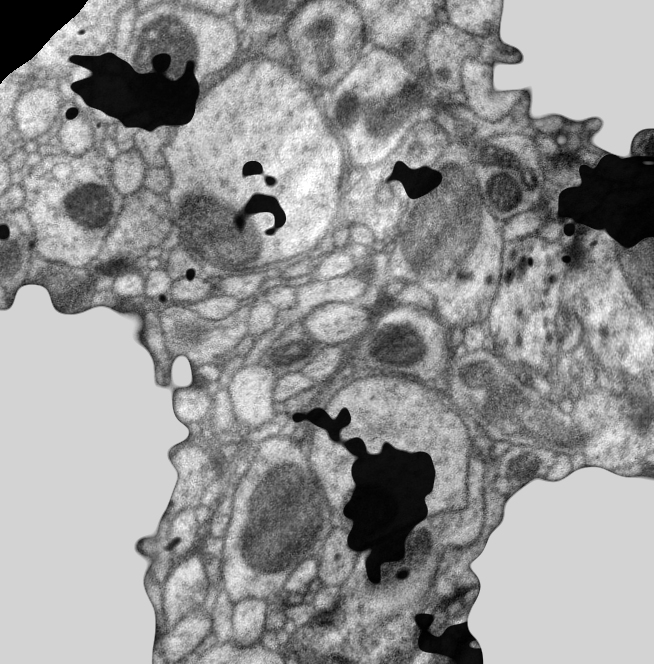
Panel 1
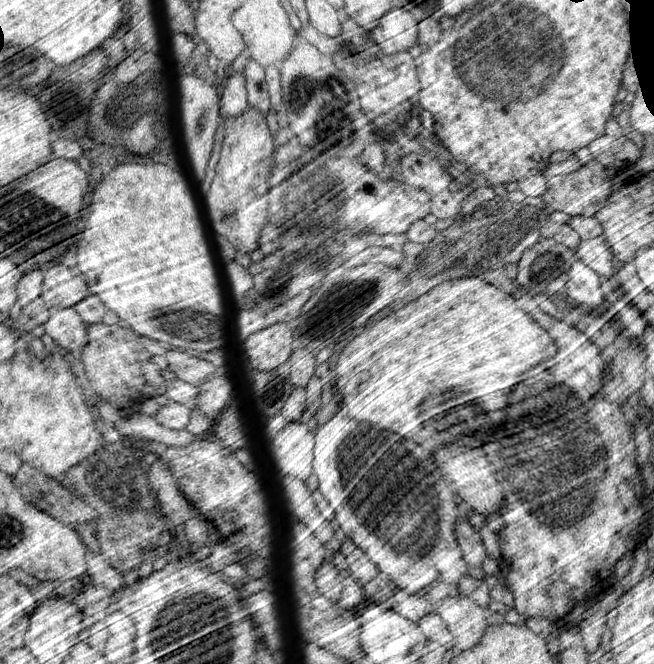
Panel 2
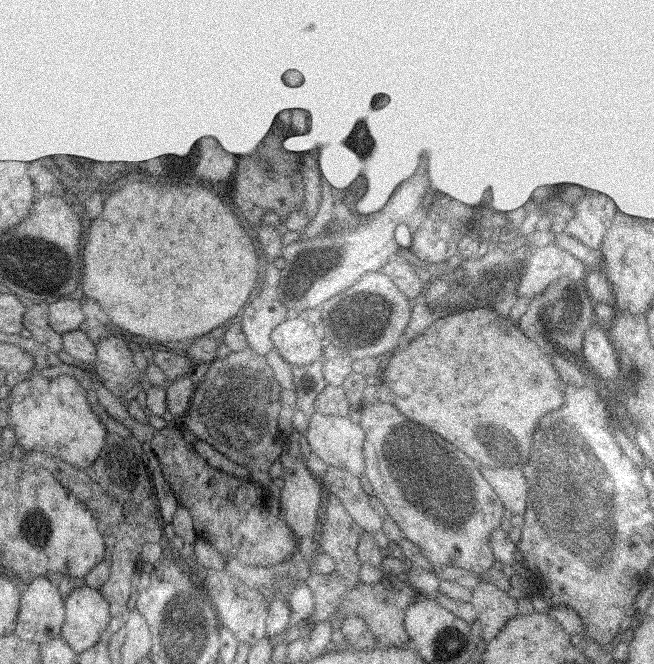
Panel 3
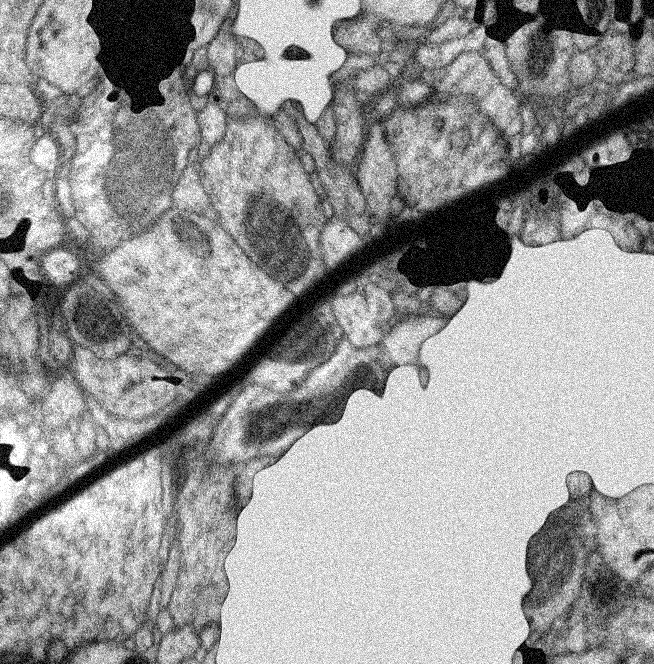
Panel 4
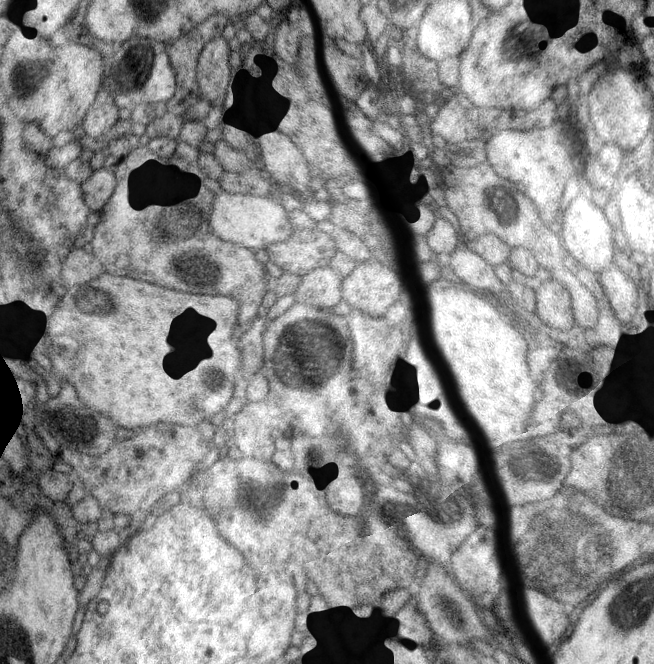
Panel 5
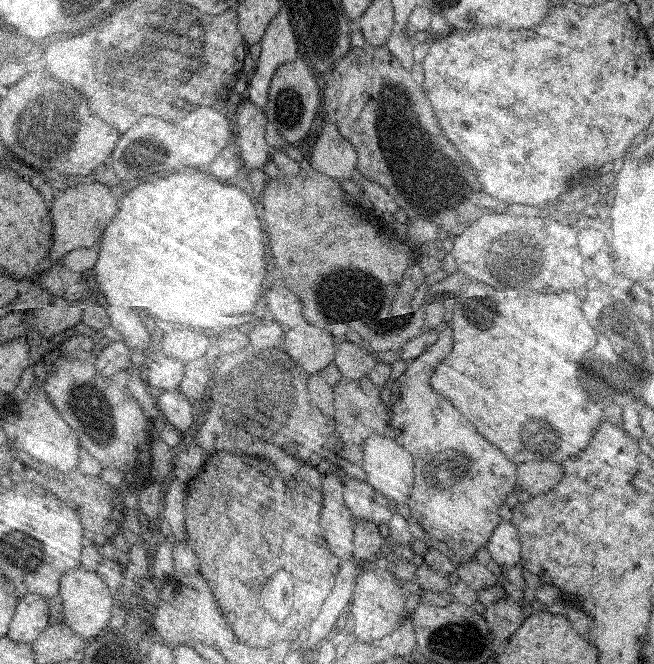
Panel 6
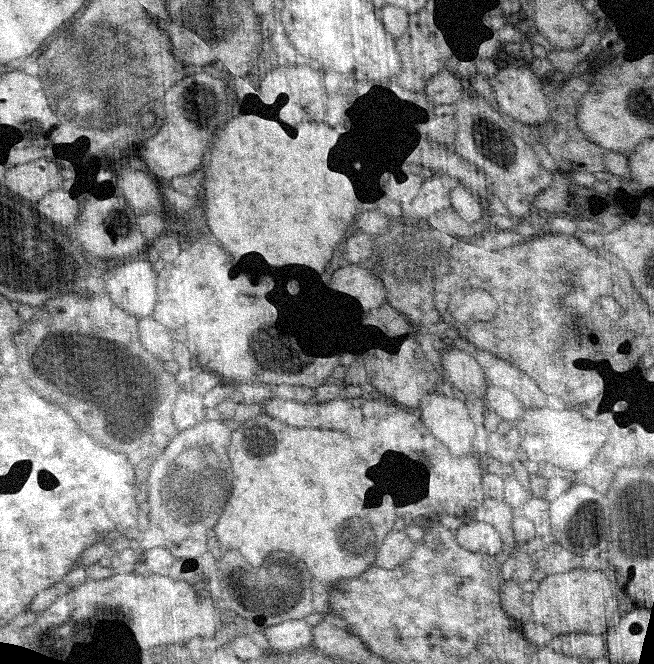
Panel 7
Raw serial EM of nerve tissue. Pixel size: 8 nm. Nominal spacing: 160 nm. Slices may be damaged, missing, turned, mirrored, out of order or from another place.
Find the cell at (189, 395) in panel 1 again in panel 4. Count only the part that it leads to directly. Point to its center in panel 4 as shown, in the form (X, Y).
(376, 175)

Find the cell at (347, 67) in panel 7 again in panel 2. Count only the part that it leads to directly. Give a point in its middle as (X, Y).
(7, 143)

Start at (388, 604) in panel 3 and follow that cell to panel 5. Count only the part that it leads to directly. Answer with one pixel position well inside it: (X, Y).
(183, 53)

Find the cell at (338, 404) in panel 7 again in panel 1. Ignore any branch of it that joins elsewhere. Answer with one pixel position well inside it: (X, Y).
(279, 518)

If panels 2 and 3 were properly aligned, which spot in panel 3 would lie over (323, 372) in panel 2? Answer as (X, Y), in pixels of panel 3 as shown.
(362, 373)

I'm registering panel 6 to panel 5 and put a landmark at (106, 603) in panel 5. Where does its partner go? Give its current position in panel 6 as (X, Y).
(591, 157)

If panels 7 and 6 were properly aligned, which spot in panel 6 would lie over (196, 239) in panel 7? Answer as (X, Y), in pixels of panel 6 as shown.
(267, 185)

